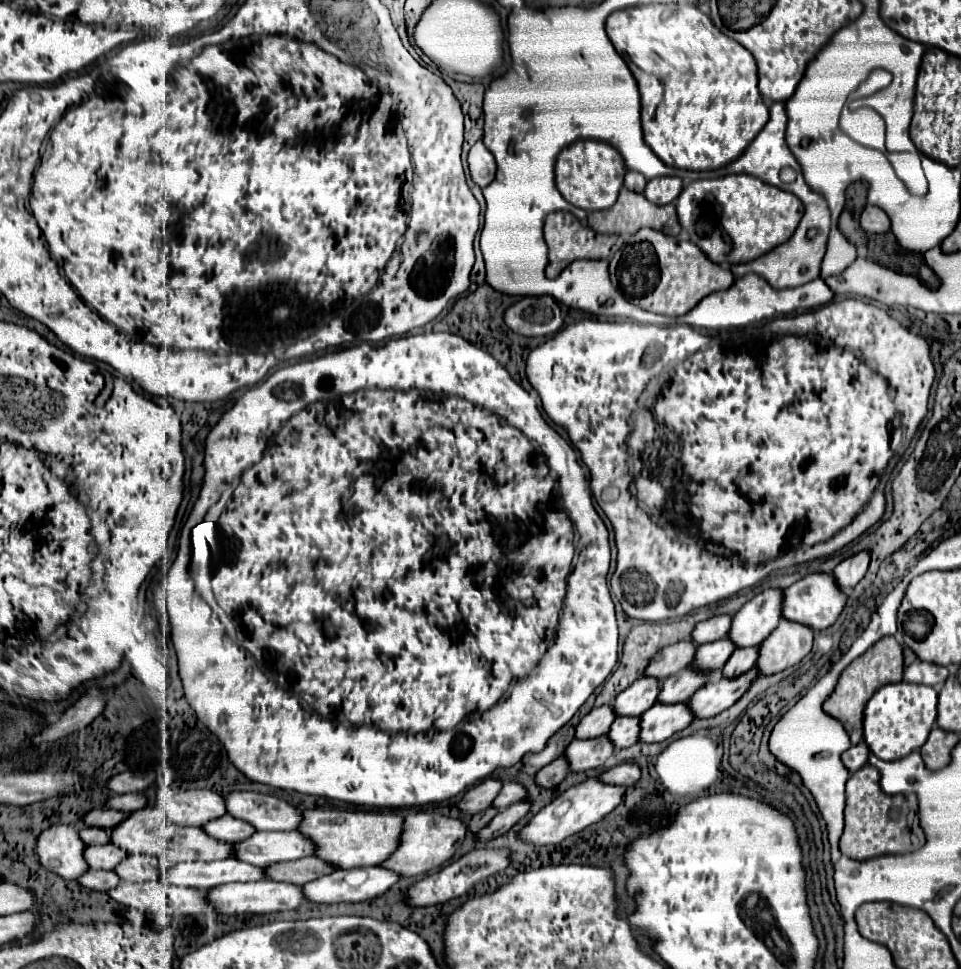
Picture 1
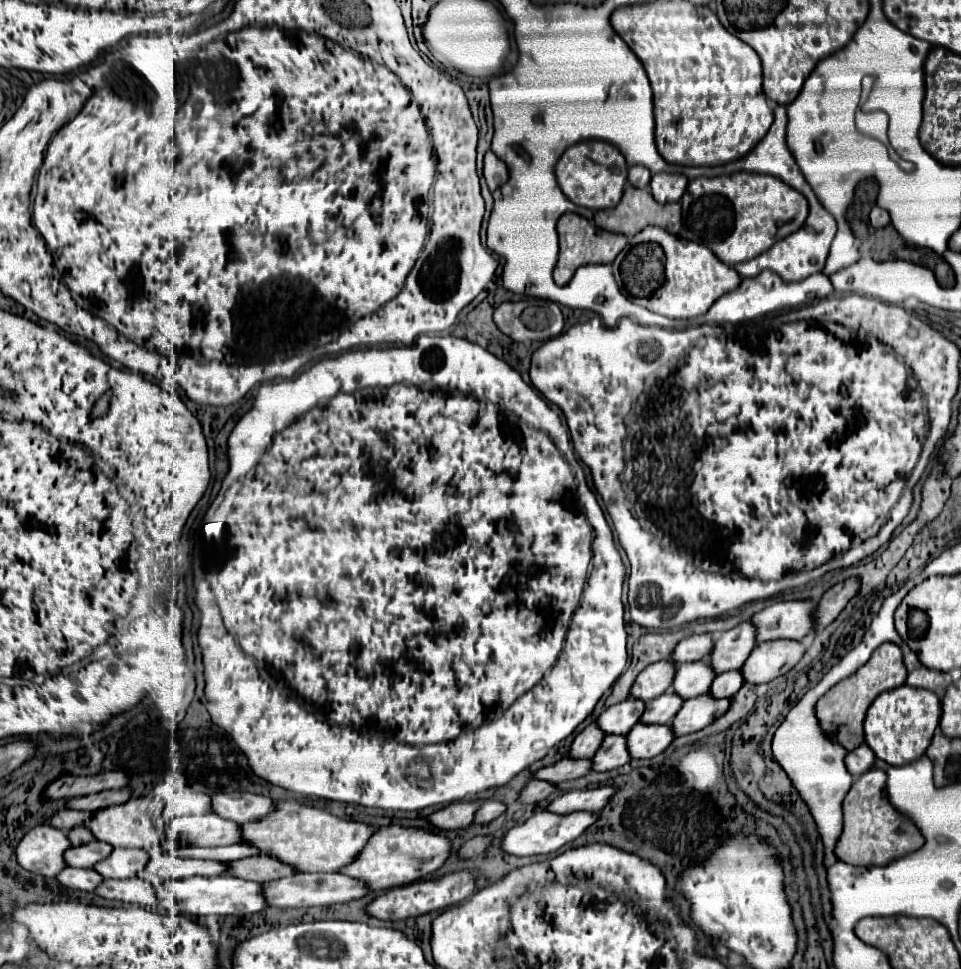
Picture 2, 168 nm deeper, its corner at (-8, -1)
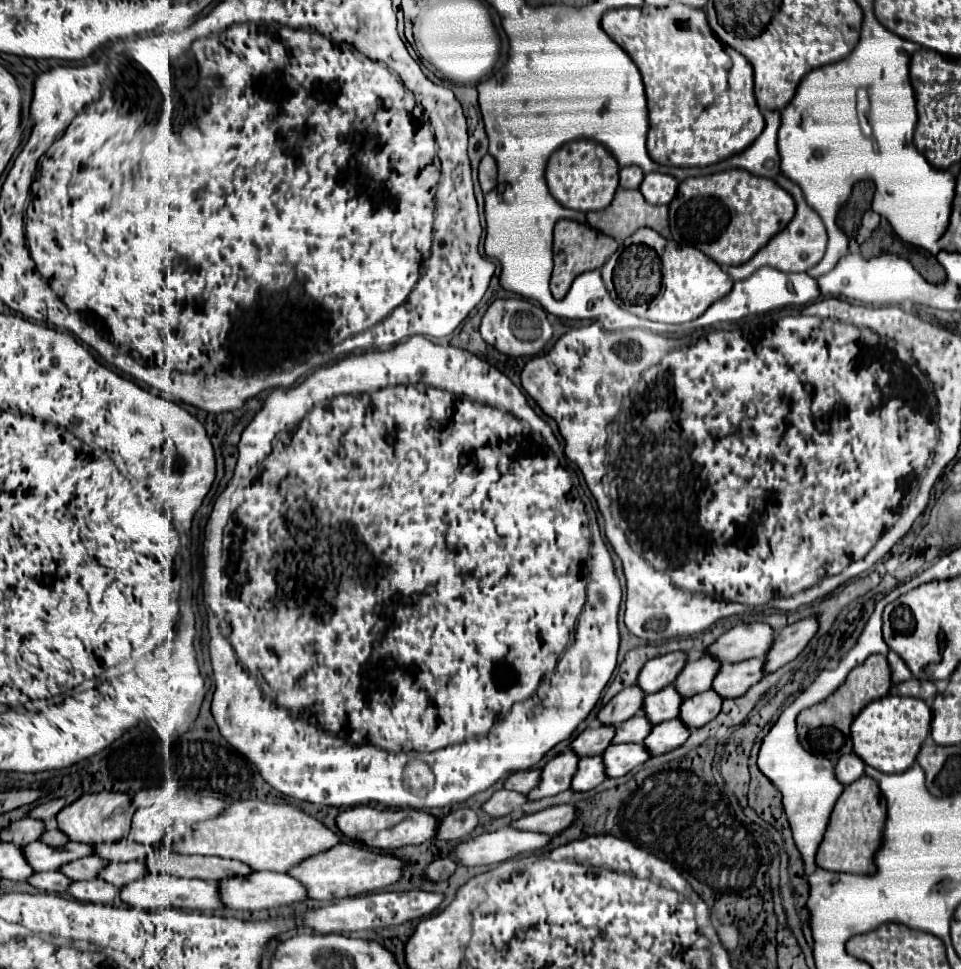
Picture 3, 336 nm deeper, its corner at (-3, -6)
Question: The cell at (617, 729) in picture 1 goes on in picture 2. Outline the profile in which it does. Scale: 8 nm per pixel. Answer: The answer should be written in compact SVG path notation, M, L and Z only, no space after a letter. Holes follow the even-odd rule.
M605 736L599 750L595 752L593 760L591 760L591 770L593 772L609 772L615 770L623 764L627 764L629 752L627 752L627 744L625 744L625 736Z

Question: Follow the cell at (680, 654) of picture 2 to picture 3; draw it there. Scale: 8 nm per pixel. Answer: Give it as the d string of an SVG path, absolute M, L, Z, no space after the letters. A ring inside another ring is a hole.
M672 651L672 653L660 655L656 659L650 659L644 665L644 669L640 671L638 685L644 687L646 693L660 691L662 687L676 681L676 677L680 675L680 671L684 669L686 663L688 663L686 651Z

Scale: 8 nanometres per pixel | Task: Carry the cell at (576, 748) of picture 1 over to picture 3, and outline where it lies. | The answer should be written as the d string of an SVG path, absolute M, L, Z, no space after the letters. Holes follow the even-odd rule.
M528 769L528 771L520 771L516 775L510 775L506 779L506 789L518 791L518 793L530 793L532 789L536 789L542 781L542 769Z

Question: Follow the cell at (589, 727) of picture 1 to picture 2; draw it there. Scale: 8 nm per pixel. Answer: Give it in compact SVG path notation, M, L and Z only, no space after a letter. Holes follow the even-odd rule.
M589 724L583 732L579 732L569 748L569 758L573 760L589 760L599 750L605 734L597 728L597 724Z

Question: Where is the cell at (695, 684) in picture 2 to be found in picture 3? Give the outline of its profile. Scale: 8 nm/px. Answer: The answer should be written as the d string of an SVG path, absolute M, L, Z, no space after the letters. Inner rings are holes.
M674 685L670 687L664 687L656 693L650 693L646 695L644 699L644 711L648 715L648 719L652 719L654 725L662 723L662 721L668 721L668 719L674 719L680 711L680 703L682 703L682 695L676 691Z

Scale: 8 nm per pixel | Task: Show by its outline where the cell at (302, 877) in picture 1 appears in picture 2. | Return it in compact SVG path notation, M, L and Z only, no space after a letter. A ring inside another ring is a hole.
M261 856L261 858L243 858L237 862L227 862L227 874L229 876L239 876L243 880L255 880L255 882L269 882L269 880L277 880L283 876L291 876L297 870L293 870L291 866L285 866L283 862L269 858L269 856Z

